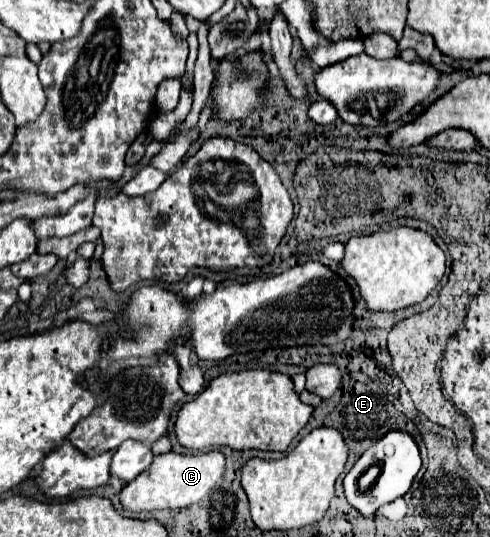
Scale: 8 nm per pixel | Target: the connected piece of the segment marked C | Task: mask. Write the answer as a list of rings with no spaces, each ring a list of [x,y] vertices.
[[[167,452],[153,460],[153,464],[141,472],[135,480],[131,480],[119,494],[123,510],[129,512],[151,512],[163,508],[187,508],[207,494],[221,482],[225,472],[225,458],[221,452],[205,452],[205,454],[175,454]]]

